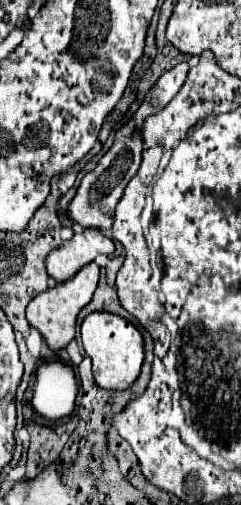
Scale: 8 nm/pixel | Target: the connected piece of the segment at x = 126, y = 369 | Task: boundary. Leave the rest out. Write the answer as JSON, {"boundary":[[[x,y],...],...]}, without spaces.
{"boundary":[[[91,312],[81,324],[85,354],[93,360],[93,376],[101,388],[125,390],[129,388],[143,364],[143,338],[139,330],[125,318],[111,312]]]}

